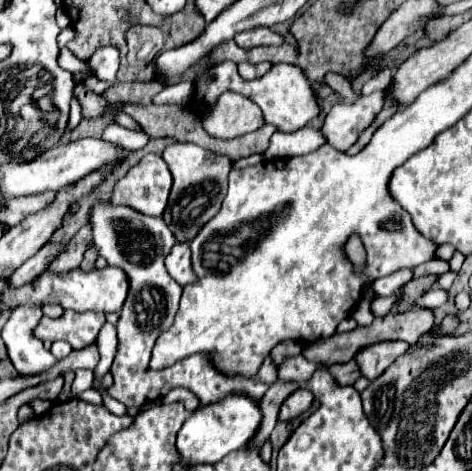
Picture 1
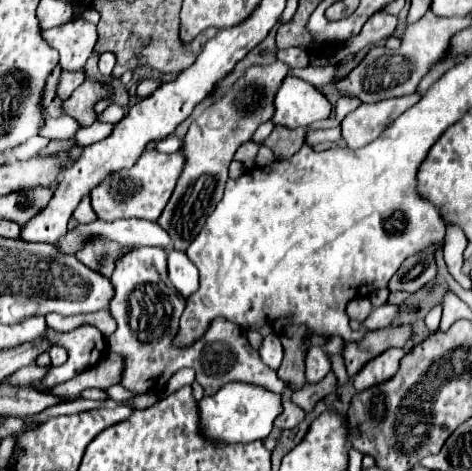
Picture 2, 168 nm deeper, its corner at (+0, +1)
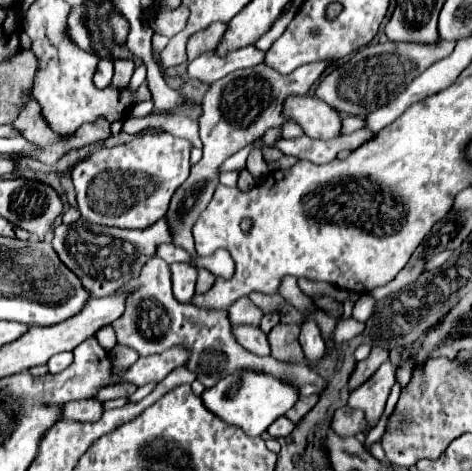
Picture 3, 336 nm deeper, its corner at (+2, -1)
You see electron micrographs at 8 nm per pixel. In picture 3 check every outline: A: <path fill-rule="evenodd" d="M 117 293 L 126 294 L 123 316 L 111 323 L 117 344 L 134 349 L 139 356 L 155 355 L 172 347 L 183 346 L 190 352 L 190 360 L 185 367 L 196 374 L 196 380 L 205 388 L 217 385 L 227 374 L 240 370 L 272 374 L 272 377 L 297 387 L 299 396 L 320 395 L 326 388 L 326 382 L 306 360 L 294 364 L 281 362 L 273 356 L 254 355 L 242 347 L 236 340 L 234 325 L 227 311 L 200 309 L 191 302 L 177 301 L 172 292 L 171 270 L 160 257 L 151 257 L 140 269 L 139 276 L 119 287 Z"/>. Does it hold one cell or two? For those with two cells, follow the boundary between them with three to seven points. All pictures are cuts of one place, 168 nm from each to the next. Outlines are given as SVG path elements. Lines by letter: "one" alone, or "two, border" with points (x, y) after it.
A: one

